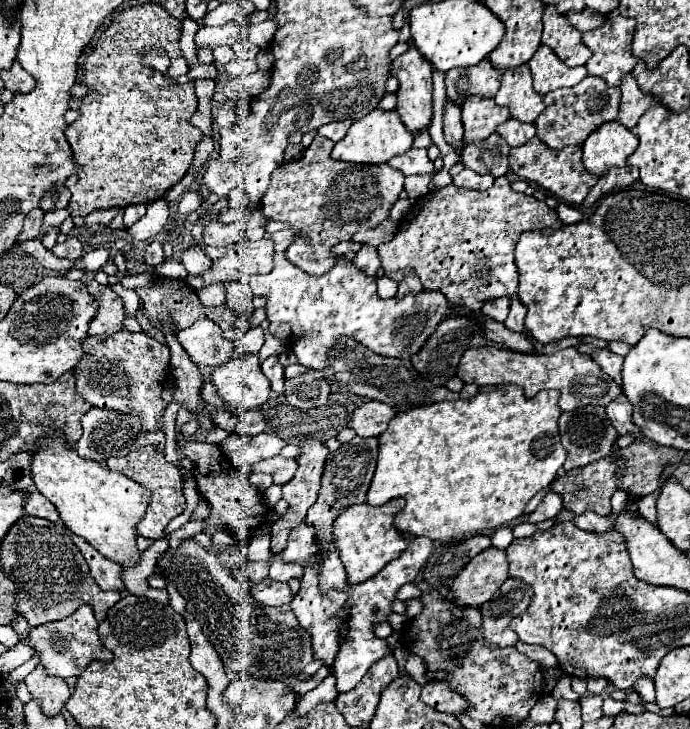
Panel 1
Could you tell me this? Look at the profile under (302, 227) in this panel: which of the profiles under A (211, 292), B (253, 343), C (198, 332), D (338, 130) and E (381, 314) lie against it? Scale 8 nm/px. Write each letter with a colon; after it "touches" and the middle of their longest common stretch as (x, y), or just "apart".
A: apart
B: apart
C: apart
D: touches (326, 138)
E: touches (299, 266)

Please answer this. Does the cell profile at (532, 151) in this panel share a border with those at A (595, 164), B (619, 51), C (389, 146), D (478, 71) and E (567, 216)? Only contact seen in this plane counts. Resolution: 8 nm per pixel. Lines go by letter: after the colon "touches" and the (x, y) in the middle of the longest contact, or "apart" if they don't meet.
A: touches (584, 165)
B: apart
C: apart
D: apart
E: touches (571, 204)

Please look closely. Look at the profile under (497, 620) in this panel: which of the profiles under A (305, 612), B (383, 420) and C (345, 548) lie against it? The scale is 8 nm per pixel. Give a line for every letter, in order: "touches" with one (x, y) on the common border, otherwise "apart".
A: apart
B: apart
C: apart

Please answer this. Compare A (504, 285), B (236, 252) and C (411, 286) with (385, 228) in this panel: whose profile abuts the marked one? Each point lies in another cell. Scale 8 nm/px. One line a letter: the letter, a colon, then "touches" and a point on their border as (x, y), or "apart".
A: touches (391, 238)
B: apart
C: apart

